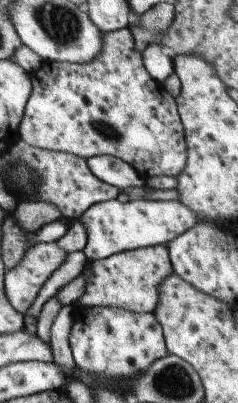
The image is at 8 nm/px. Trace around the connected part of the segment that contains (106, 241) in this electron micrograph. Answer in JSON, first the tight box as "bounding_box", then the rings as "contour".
{"bounding_box":[78,197,200,260],"contour":[[[132,197],[126,203],[115,199],[92,205],[78,221],[88,227],[88,245],[82,252],[89,260],[103,260],[123,251],[166,245],[188,229],[196,227],[200,219],[192,209],[182,205],[180,200],[146,201]]]}

